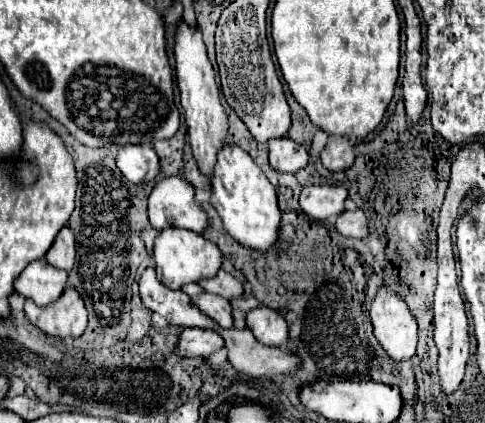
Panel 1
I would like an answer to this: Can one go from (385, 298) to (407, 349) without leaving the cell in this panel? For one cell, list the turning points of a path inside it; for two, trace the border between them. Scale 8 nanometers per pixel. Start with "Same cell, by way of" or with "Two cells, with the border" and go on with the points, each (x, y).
Same cell, by way of (389, 324)

